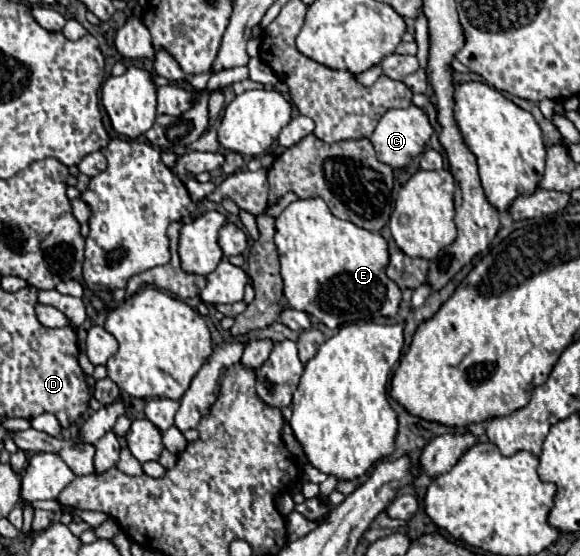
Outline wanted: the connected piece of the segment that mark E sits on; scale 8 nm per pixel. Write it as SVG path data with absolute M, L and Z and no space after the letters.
M321 198L295 200L275 218L275 246L281 258L283 294L293 310L315 316L331 330L353 322L393 318L397 314L401 304L401 290L385 274L389 260L385 238L379 232L369 232L355 226L353 222L335 218Z

